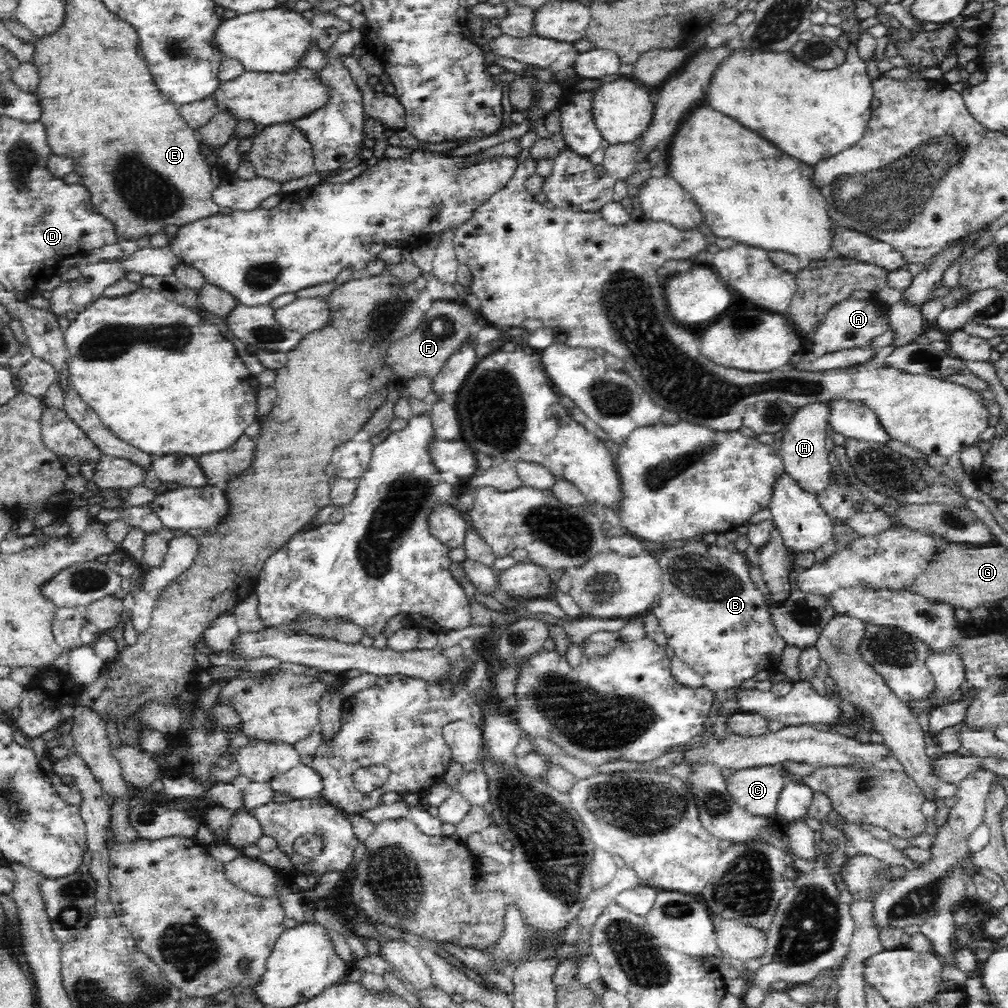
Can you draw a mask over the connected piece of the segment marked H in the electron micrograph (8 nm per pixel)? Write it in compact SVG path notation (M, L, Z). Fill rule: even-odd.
M810 404L804 406L794 414L791 424L780 435L783 440L779 452L785 467L785 472L798 481L800 488L810 494L817 495L826 490L832 483L828 450L825 441L830 436L828 425L829 408L826 404Z

